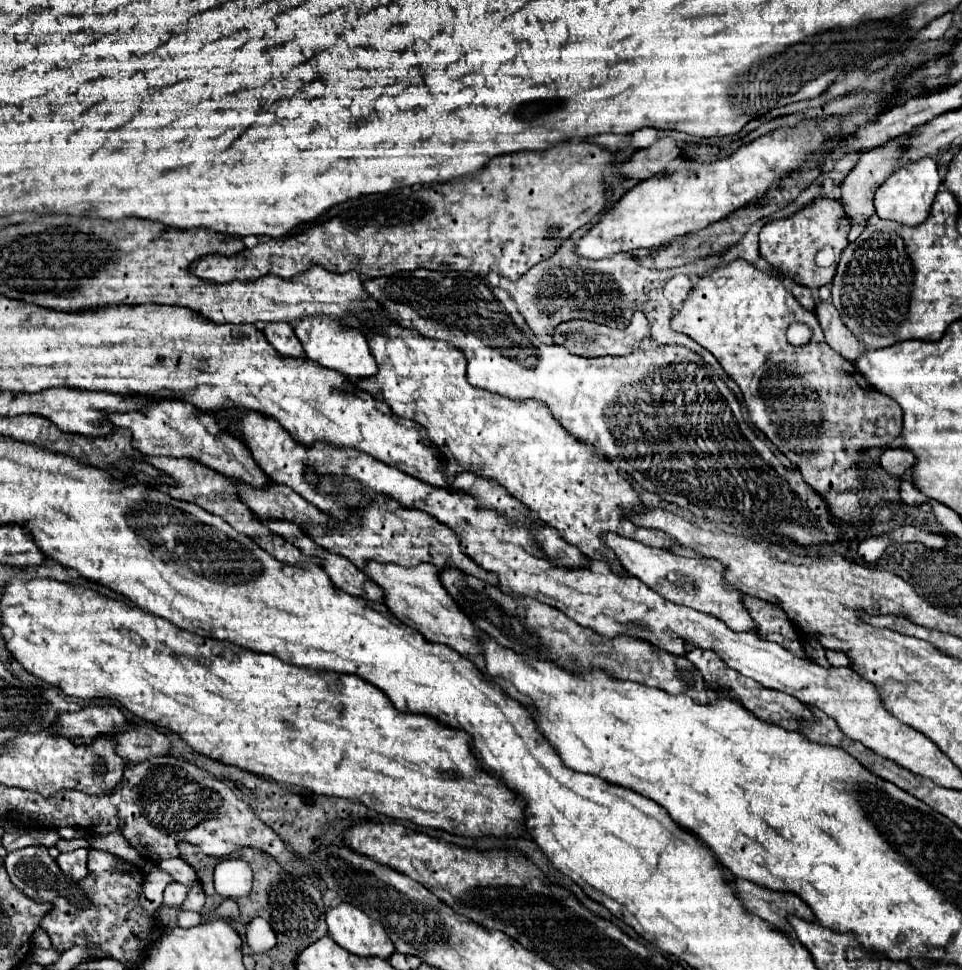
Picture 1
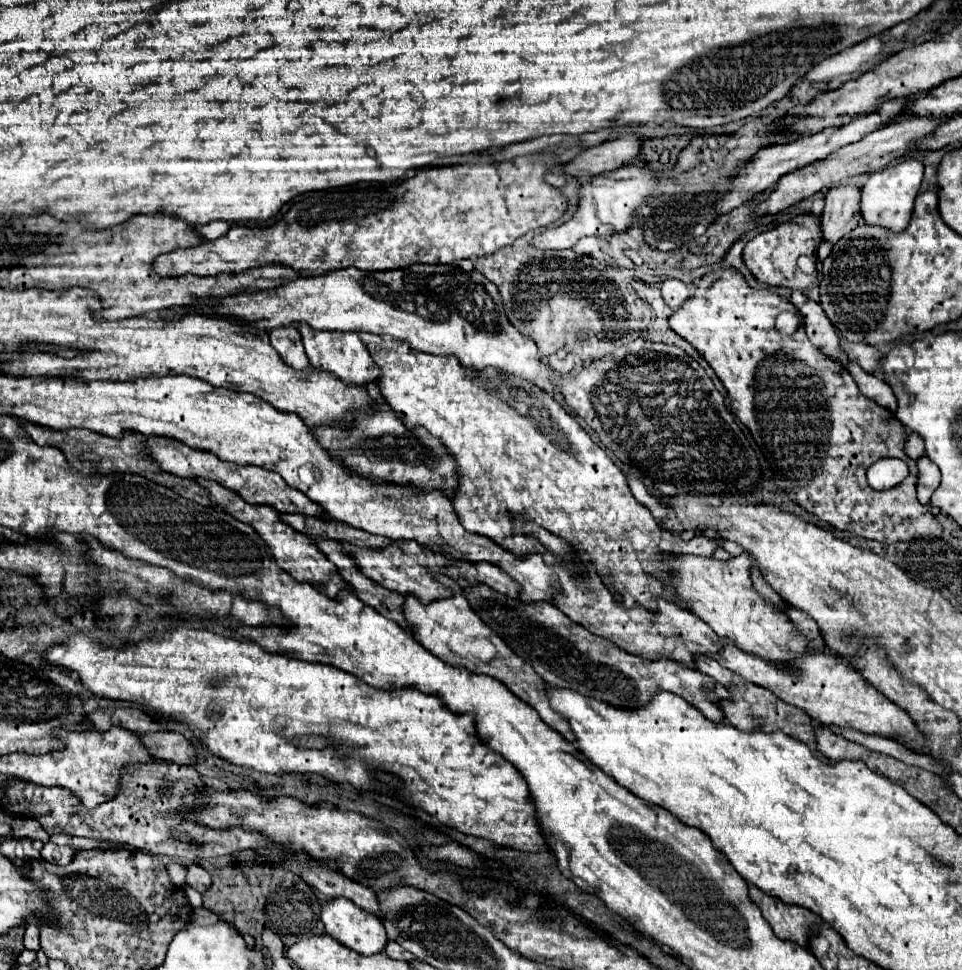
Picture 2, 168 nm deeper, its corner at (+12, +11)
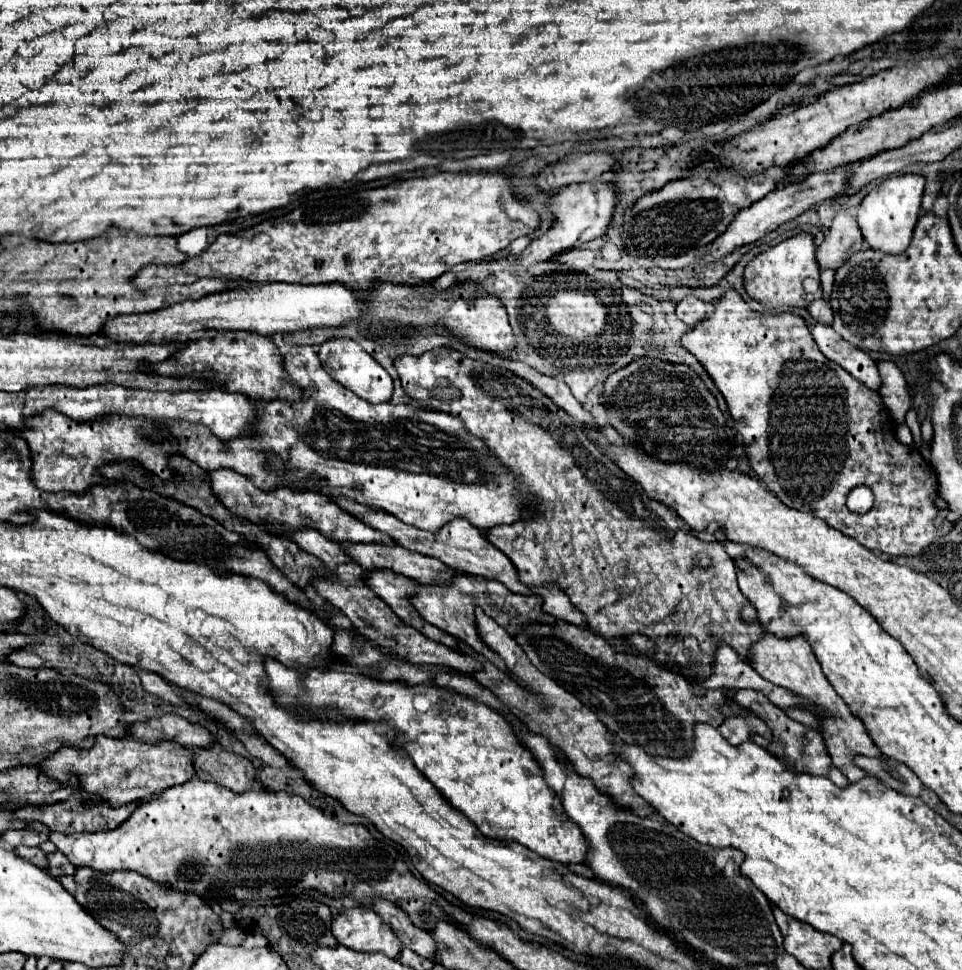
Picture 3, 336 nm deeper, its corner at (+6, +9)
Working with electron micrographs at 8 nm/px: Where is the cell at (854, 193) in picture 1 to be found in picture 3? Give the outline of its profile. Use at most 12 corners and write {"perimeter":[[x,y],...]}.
{"perimeter":[[839,210],[817,248],[819,268],[861,250],[857,218]]}

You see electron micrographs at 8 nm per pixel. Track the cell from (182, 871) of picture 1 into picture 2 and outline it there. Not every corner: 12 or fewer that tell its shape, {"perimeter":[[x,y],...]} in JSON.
{"perimeter":[[189,866],[187,880],[197,892],[211,888],[211,876],[201,866]]}

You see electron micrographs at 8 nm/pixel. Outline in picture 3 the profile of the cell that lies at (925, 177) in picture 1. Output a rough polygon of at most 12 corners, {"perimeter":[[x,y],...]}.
{"perimeter":[[889,176],[857,208],[865,242],[905,252],[925,178]]}

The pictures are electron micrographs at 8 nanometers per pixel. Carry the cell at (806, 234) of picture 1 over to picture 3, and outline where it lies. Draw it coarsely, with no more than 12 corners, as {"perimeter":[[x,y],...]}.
{"perimeter":[[807,232],[759,252],[745,290],[769,306],[807,306],[807,276],[820,285]]}

